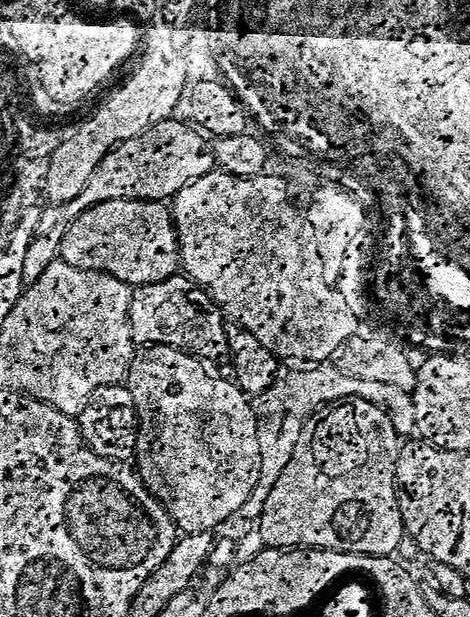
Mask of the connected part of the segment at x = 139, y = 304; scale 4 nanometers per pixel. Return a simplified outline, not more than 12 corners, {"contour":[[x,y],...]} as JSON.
{"contour":[[187,278],[135,288],[132,338],[201,361],[229,354],[226,316]]}

